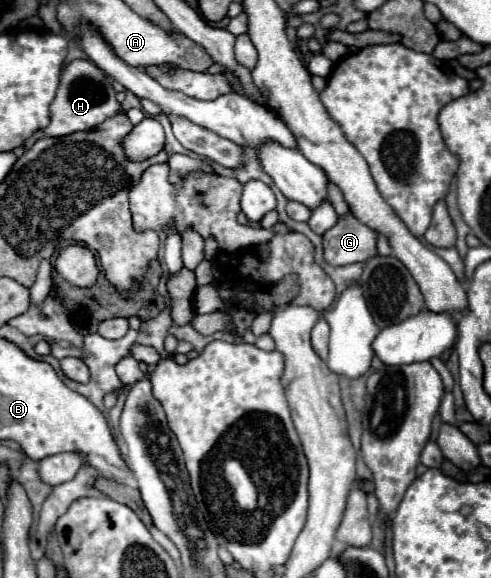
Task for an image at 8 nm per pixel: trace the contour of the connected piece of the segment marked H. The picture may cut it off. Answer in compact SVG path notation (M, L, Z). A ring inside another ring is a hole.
M74 59L62 69L56 99L50 105L50 125L44 129L44 133L48 137L62 137L62 135L70 135L76 131L94 129L108 117L122 113L122 111L124 109L116 101L116 91L112 89L108 75L96 63L88 59Z

